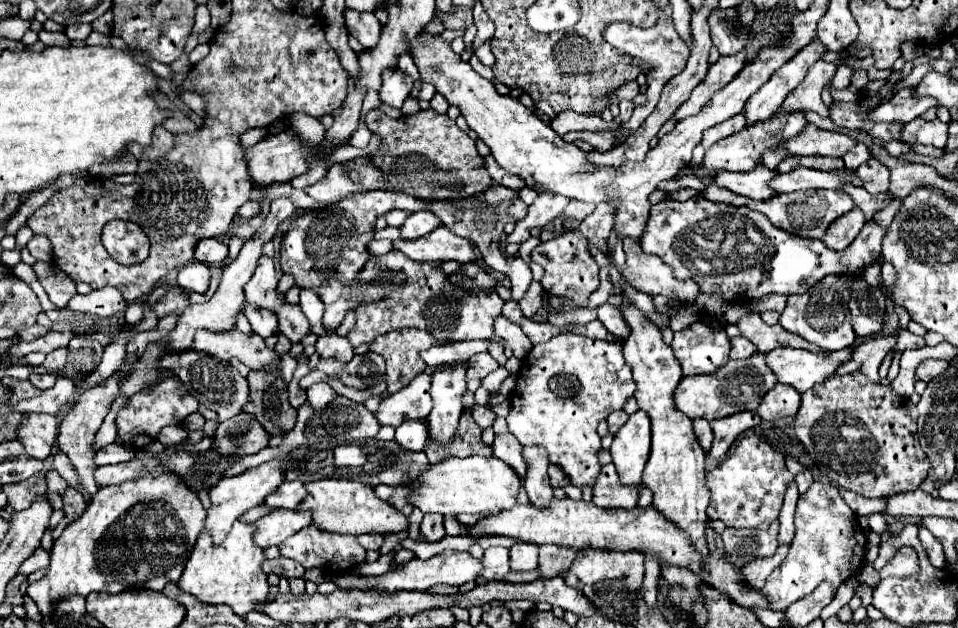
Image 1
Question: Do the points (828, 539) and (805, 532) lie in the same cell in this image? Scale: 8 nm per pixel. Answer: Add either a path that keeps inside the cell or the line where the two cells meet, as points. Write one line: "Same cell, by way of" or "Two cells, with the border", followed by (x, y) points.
Same cell, by way of (819, 525)

